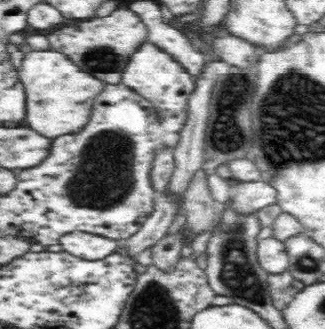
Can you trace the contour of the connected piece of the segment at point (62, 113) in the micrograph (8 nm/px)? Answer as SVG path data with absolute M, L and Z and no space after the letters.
M33 50L25 54L21 68L17 68L26 92L27 124L29 128L50 139L81 130L91 116L95 96L105 88L101 80L83 72L78 64L55 50Z

